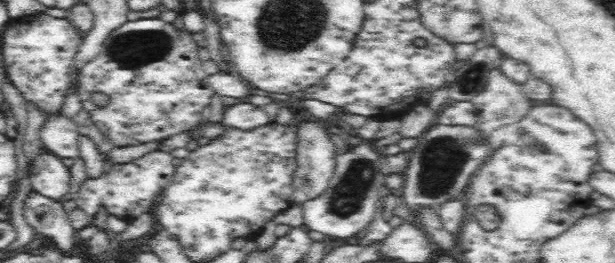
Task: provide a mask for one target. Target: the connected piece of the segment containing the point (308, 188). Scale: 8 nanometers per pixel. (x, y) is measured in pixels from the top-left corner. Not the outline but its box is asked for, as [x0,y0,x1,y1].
[290,124,336,204]

